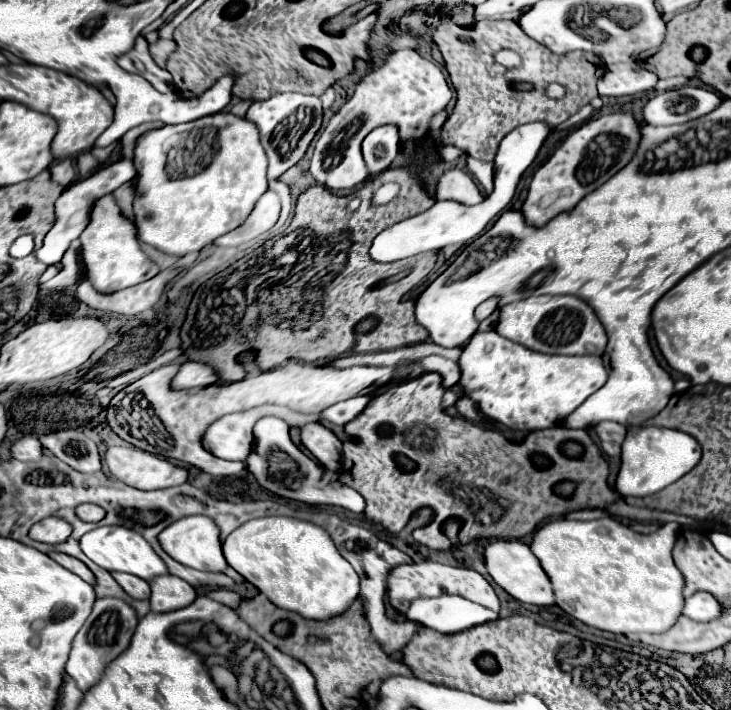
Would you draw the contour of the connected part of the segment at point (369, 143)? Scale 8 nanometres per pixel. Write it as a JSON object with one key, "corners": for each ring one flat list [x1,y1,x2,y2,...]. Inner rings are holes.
{"corners":[[395,125,375,127,363,139,363,157,371,171,371,177,385,171,399,151,399,129]]}

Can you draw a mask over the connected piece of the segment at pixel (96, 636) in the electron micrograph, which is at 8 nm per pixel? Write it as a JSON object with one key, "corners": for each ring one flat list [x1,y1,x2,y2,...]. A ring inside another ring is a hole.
{"corners":[[103,597,95,601,91,615,87,617,85,625,79,629,79,633,73,639,69,661,65,665,65,671,75,679,81,691,87,691,89,687,99,683,107,663,127,649,135,627,137,627,137,613,125,601,113,597]]}

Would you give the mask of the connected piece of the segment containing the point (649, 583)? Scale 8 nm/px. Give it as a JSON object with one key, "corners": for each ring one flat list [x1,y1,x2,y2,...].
{"corners":[[613,517,597,521,553,519,533,533,529,547,553,585,555,605,571,617,611,633,663,633,677,621,683,609,683,577,671,557,677,531,679,525,675,522,661,525,651,535,641,535]]}

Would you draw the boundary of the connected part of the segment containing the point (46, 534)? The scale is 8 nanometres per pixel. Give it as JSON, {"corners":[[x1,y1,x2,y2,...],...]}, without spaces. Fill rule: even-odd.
{"corners":[[47,517,39,523,35,523,29,531,29,537,35,539,35,541,41,541,41,543,51,543,51,545,57,545,57,543,63,543,67,541,67,537,71,535,71,525,65,521,65,519,59,519,59,517]]}

